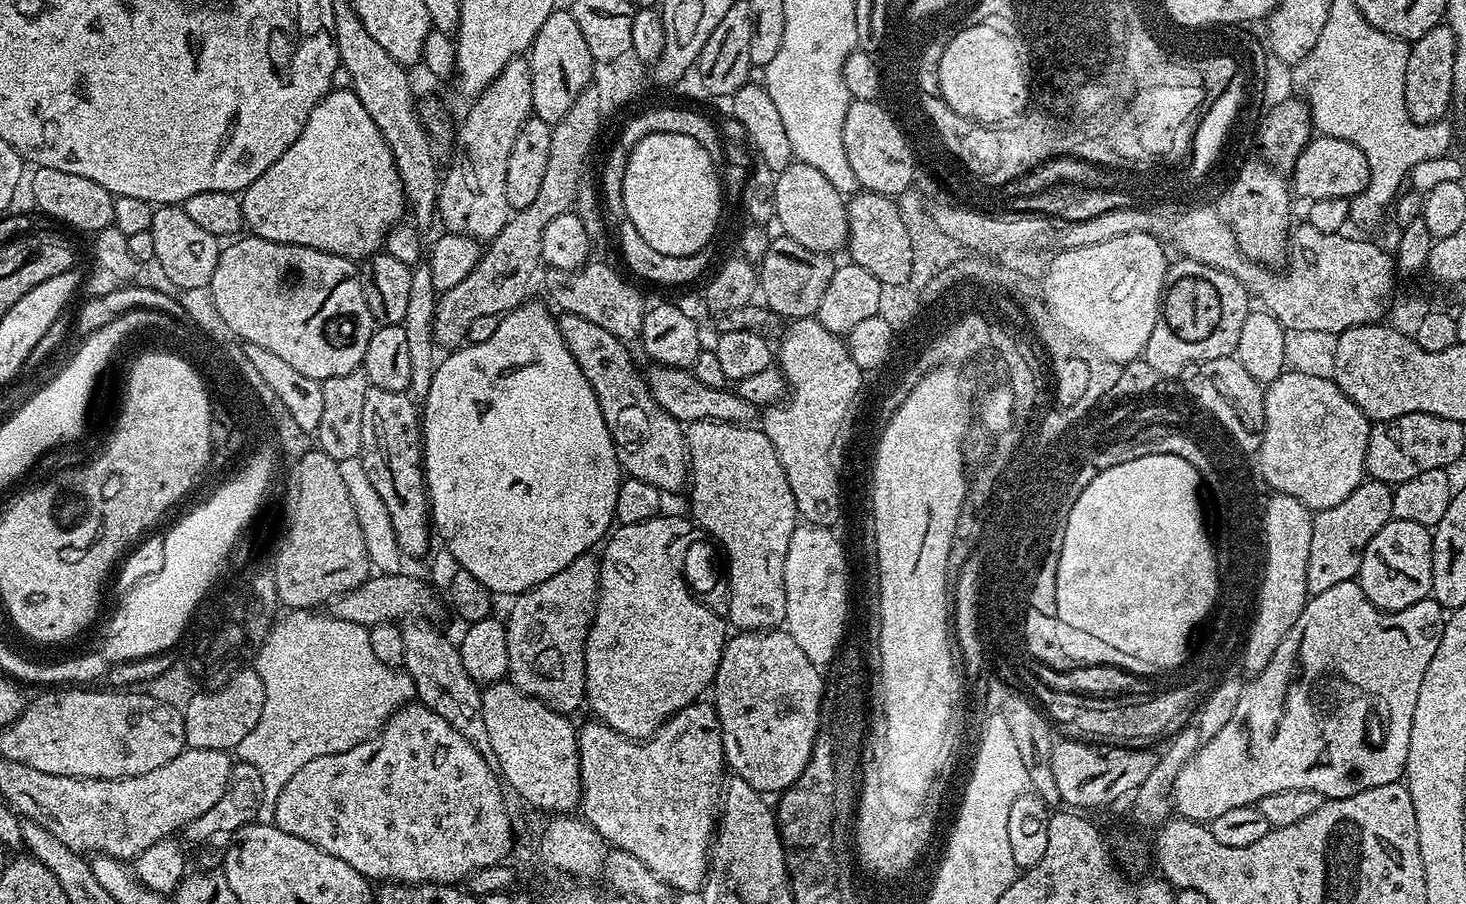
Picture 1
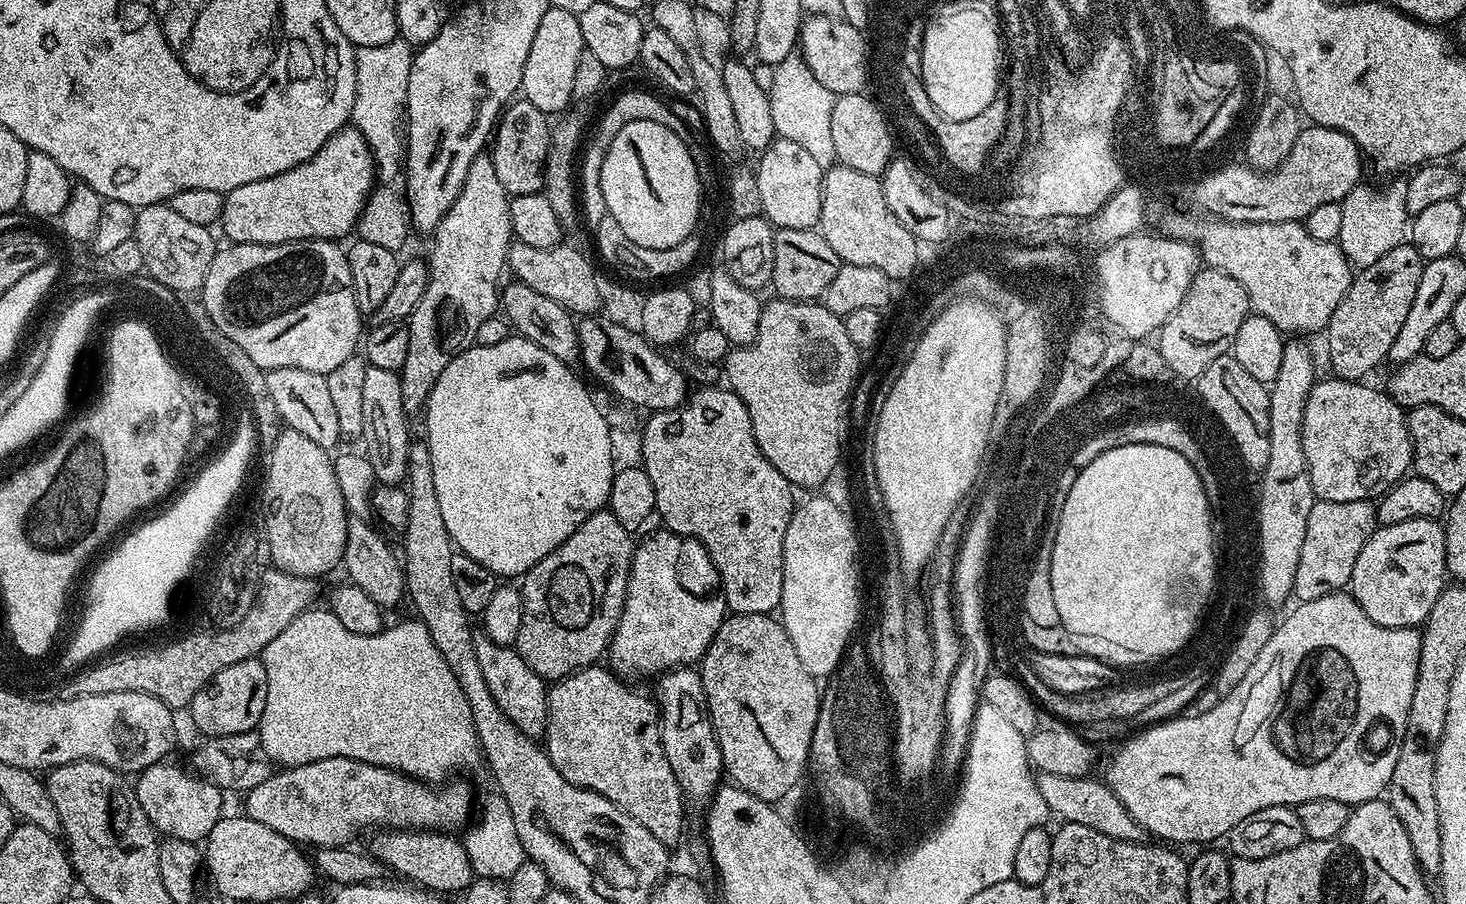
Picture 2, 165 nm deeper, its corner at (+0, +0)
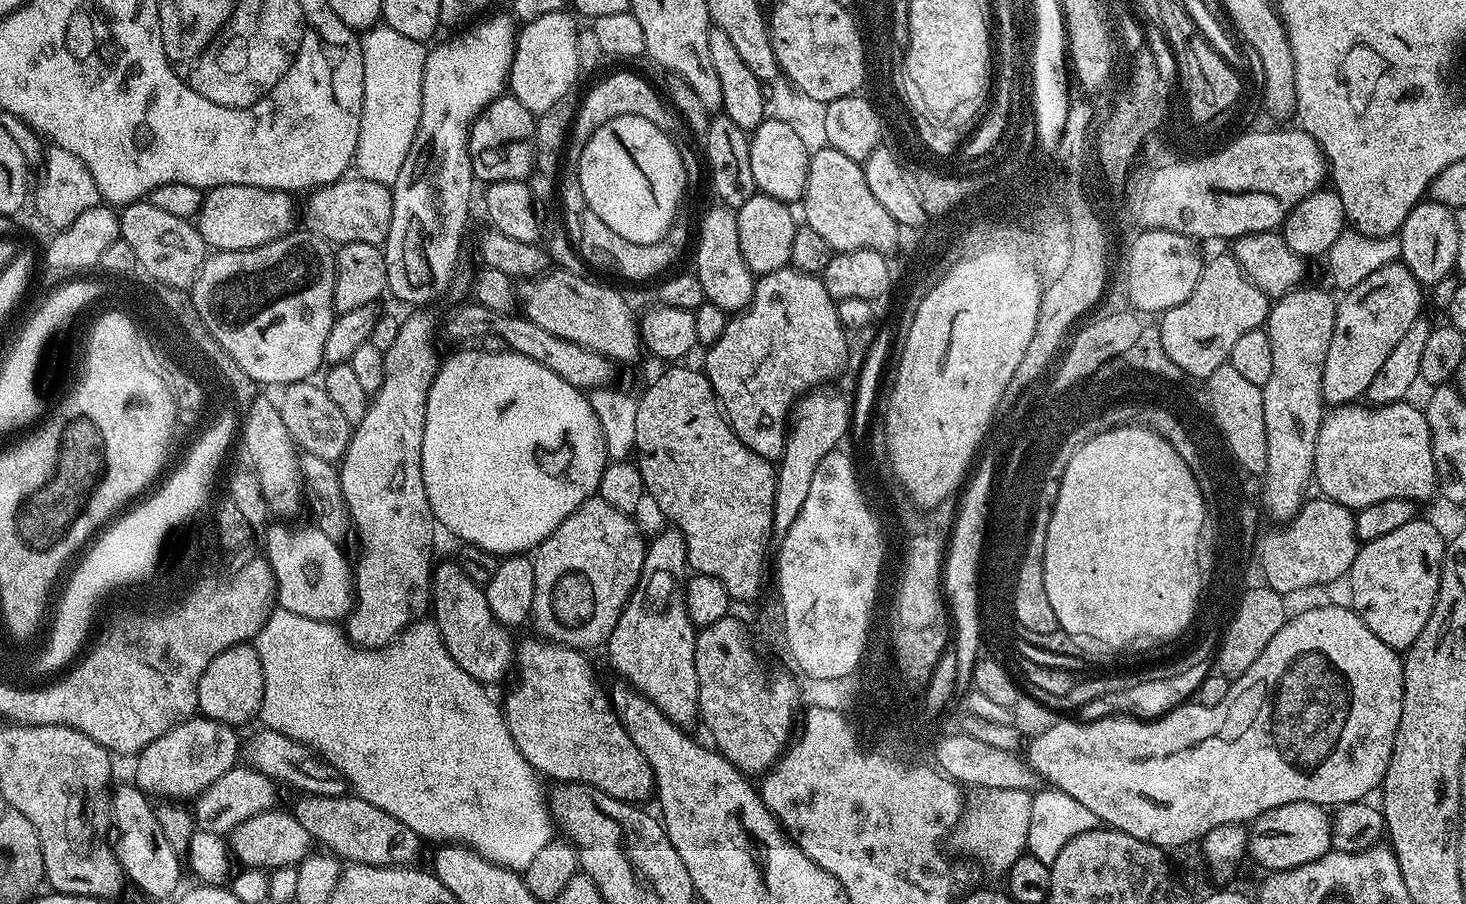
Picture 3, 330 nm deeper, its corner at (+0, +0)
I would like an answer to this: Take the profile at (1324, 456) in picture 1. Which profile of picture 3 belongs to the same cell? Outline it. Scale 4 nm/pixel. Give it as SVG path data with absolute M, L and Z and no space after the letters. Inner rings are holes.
M1355 402L1333 407L1325 415L1314 454L1314 484L1315 487L1320 487L1319 495L1323 499L1359 510L1366 506L1374 506L1374 502L1386 502L1386 498L1421 502L1420 500L1430 499L1435 492L1437 495L1438 479L1432 453L1430 426L1423 411L1408 403L1383 404L1377 408Z

